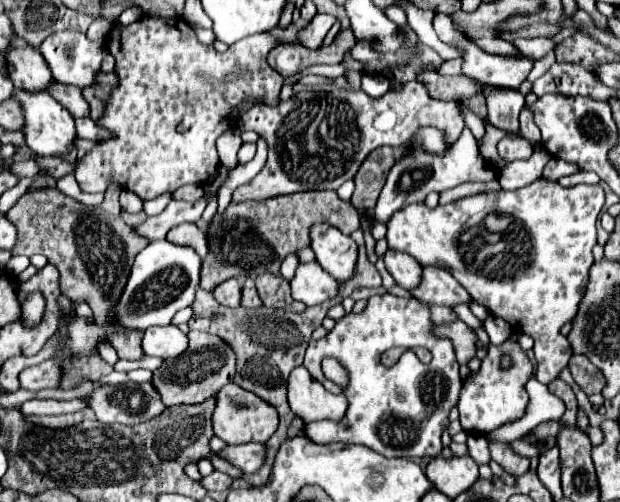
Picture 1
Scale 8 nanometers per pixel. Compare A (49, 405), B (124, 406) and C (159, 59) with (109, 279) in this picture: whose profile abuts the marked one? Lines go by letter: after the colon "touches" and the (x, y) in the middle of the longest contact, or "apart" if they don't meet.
A: apart
B: apart
C: touches (112, 185)

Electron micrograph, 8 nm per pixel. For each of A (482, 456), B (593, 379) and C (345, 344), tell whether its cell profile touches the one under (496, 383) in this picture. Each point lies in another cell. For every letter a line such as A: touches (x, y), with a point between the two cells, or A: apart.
A: touches (476, 431)
B: apart
C: touches (459, 392)

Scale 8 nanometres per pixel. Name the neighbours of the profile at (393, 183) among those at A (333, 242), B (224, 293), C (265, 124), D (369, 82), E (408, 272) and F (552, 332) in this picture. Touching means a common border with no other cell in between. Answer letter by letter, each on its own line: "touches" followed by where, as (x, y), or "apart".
A: apart
B: apart
C: touches (458, 138)
D: apart
E: apart
F: touches (404, 206)

